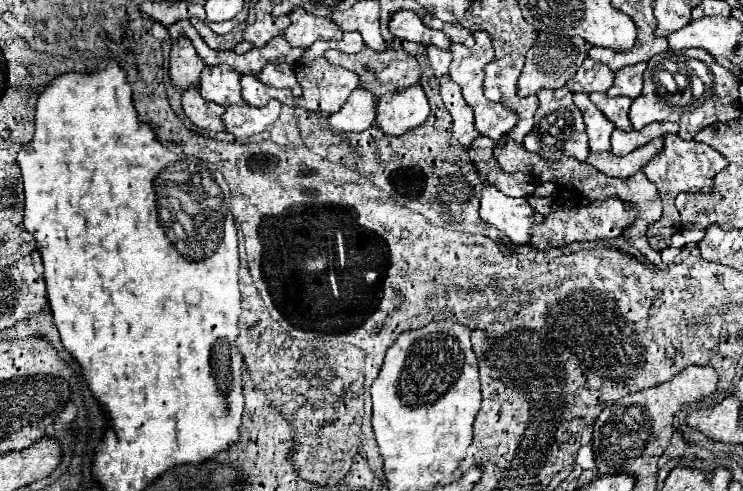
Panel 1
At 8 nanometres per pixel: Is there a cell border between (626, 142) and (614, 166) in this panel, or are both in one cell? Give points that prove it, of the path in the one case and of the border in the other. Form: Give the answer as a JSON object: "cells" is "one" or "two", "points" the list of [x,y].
{"cells":"two","points":[[611,152],[617,156],[624,156],[634,151],[634,149],[639,149],[642,145],[647,145],[650,141],[652,141],[652,139],[663,138]]}

